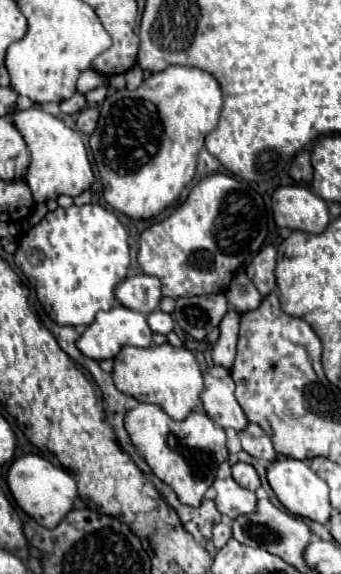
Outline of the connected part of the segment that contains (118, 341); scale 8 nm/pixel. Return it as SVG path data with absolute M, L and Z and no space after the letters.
M114 306L108 312L98 312L96 320L86 328L86 332L78 340L80 352L96 362L116 358L124 346L136 346L136 348L152 346L152 330L148 328L146 316L124 306Z

